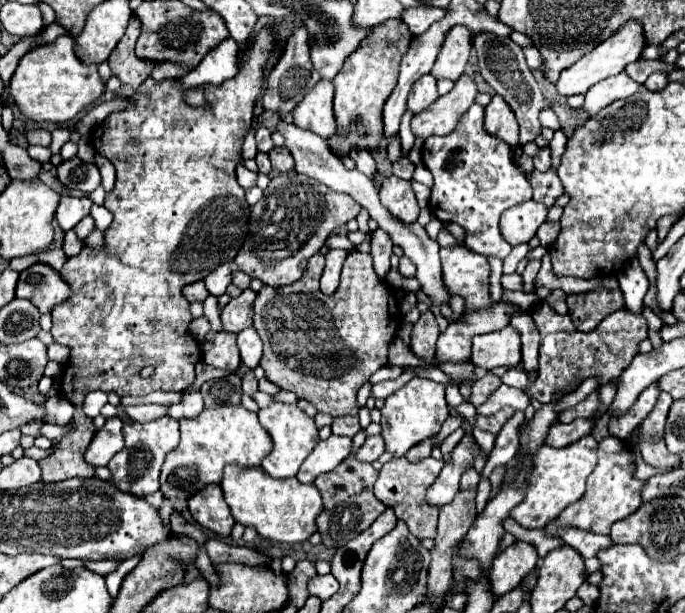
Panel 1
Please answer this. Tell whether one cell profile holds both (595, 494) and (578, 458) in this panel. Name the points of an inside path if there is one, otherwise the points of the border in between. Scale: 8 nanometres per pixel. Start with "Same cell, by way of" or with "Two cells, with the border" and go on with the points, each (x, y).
Two cells, with the border (550, 524), (558, 520), (558, 517), (561, 517), (561, 514), (570, 505), (578, 502), (582, 495), (584, 495), (588, 477), (597, 465), (599, 443)

